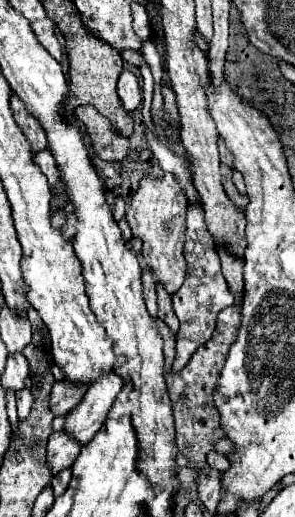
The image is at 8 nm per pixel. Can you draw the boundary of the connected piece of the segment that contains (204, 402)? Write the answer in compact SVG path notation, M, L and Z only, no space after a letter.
M226 307L218 315L214 337L206 345L202 345L194 353L194 357L190 357L188 365L182 371L166 375L168 393L172 399L172 409L174 409L174 419L176 419L176 443L178 443L180 453L188 459L188 467L178 471L178 479L182 487L194 485L196 471L200 467L206 467L206 453L212 451L214 441L222 437L222 429L218 429L218 411L214 409L214 387L218 381L218 373L226 361L230 341L234 341L234 333L238 331L240 315L242 315L242 307L238 309Z

